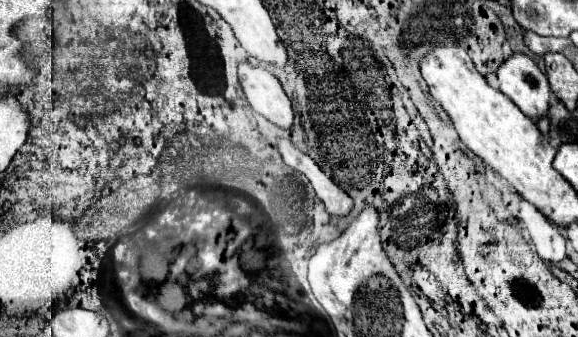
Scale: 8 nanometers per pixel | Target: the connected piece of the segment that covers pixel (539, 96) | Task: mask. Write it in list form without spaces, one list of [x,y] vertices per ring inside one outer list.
[[[511,54],[497,70],[499,90],[517,104],[523,114],[537,120],[549,108],[549,82],[537,64],[525,54]]]

